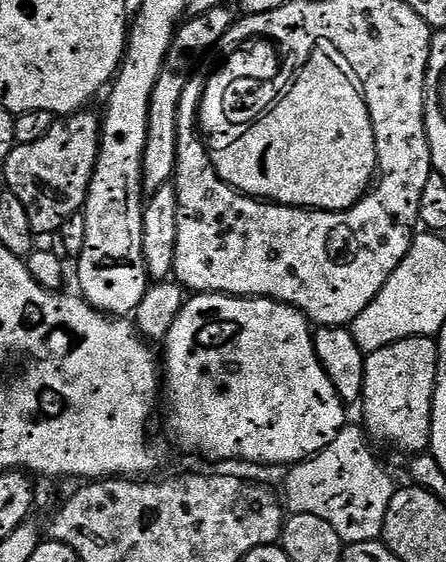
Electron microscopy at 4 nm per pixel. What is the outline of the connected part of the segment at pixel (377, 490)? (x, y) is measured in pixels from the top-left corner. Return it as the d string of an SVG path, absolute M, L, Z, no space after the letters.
M342 428L335 442L322 452L292 465L286 471L289 473L285 476L285 496L283 492L290 513L306 512L315 514L315 518L323 518L323 522L331 522L335 534L339 534L346 545L376 540L384 533L385 515L395 491L388 470L373 453L370 437L357 428Z

